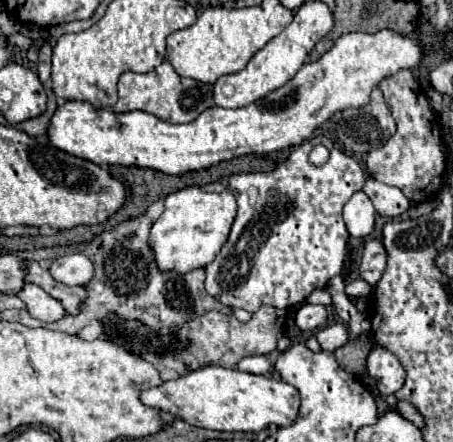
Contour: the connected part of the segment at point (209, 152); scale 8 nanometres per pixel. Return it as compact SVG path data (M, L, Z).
M390 29L374 35L348 33L318 61L302 65L296 77L286 85L246 107L224 109L214 105L192 123L172 125L146 111L114 113L86 101L68 101L54 113L48 137L54 147L96 165L134 165L168 175L200 171L234 157L250 153L264 155L306 141L332 113L348 107L364 107L370 101L370 91L380 79L400 69L414 67L420 57L422 51L418 41Z

